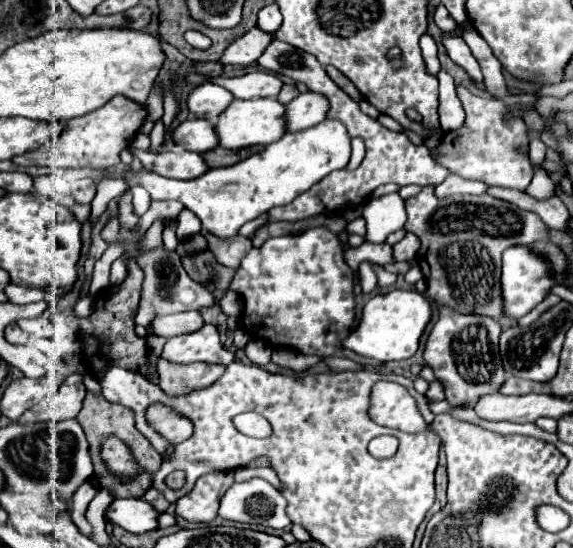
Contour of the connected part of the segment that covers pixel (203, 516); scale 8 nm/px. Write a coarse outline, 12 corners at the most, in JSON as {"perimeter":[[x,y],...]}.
{"perimeter":[[207,473],[175,505],[175,515],[209,523],[233,473]]}

